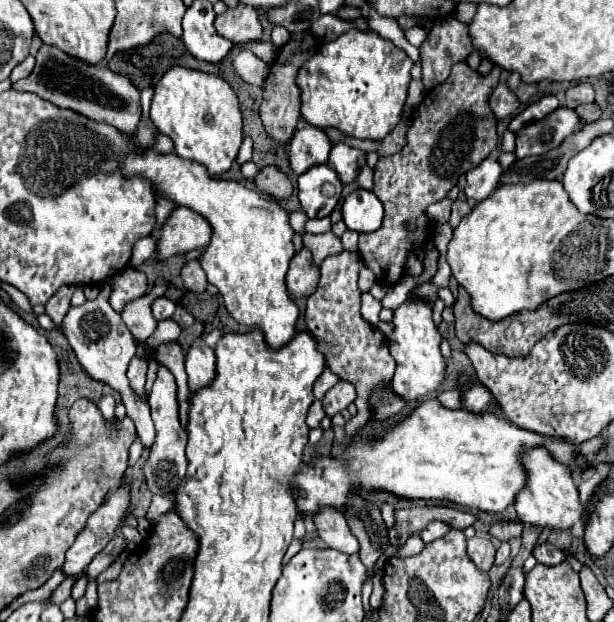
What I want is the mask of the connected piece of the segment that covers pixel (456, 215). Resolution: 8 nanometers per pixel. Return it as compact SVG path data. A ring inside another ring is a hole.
M455 201L453 203L453 209L451 209L451 219L449 219L449 225L455 229L457 225L459 225L459 221L467 215L471 211L471 207L469 207L469 203L467 201Z

